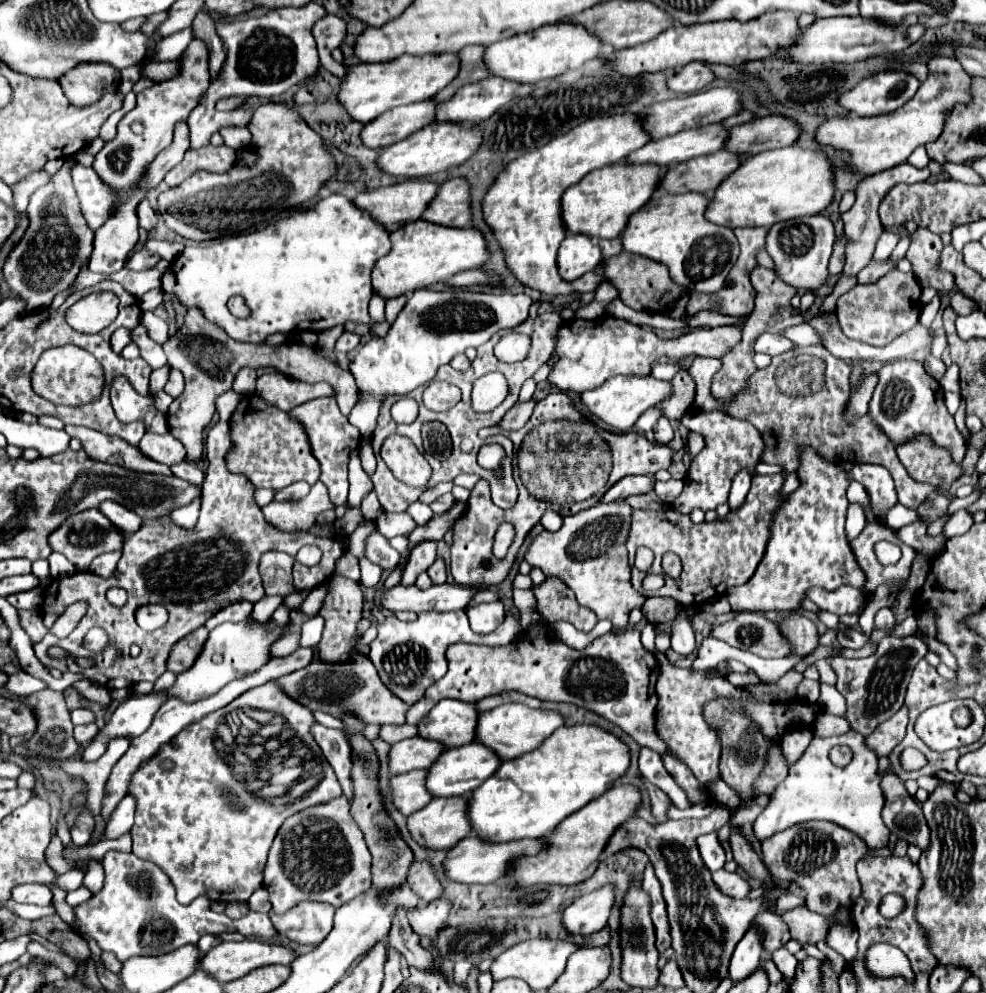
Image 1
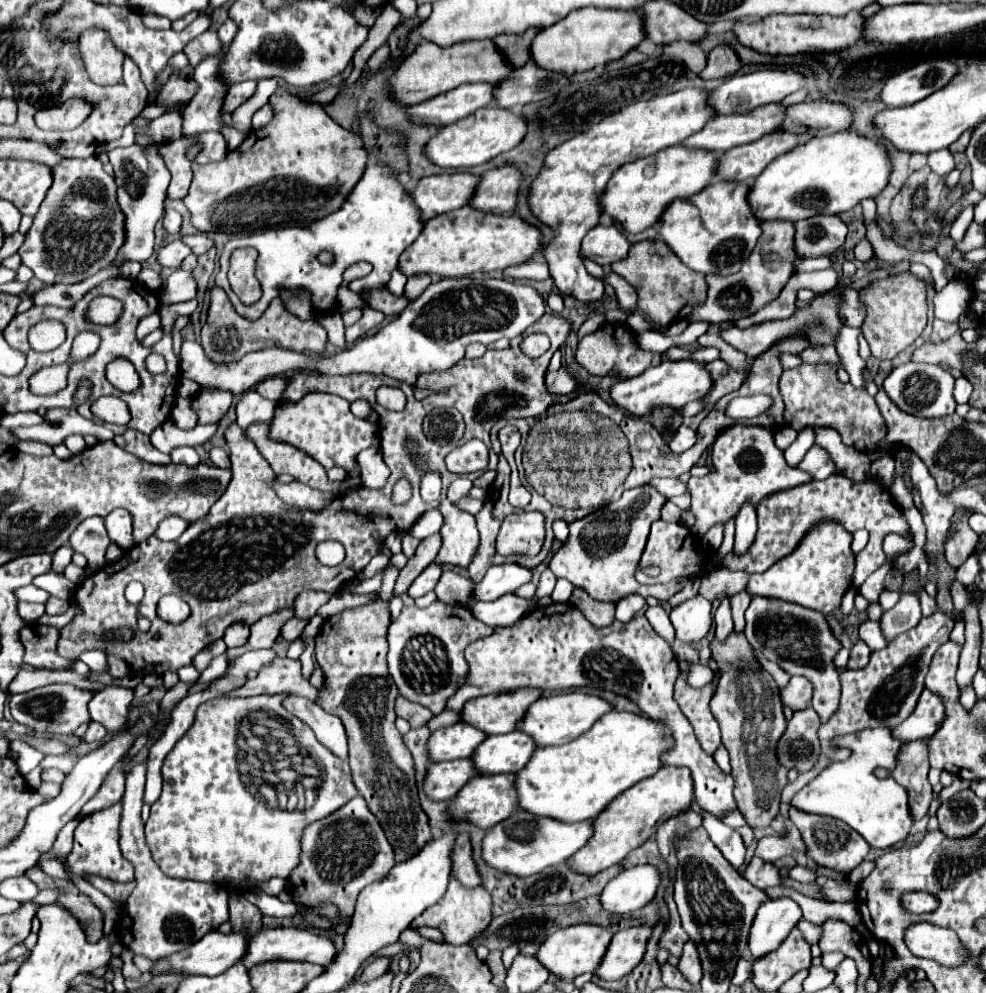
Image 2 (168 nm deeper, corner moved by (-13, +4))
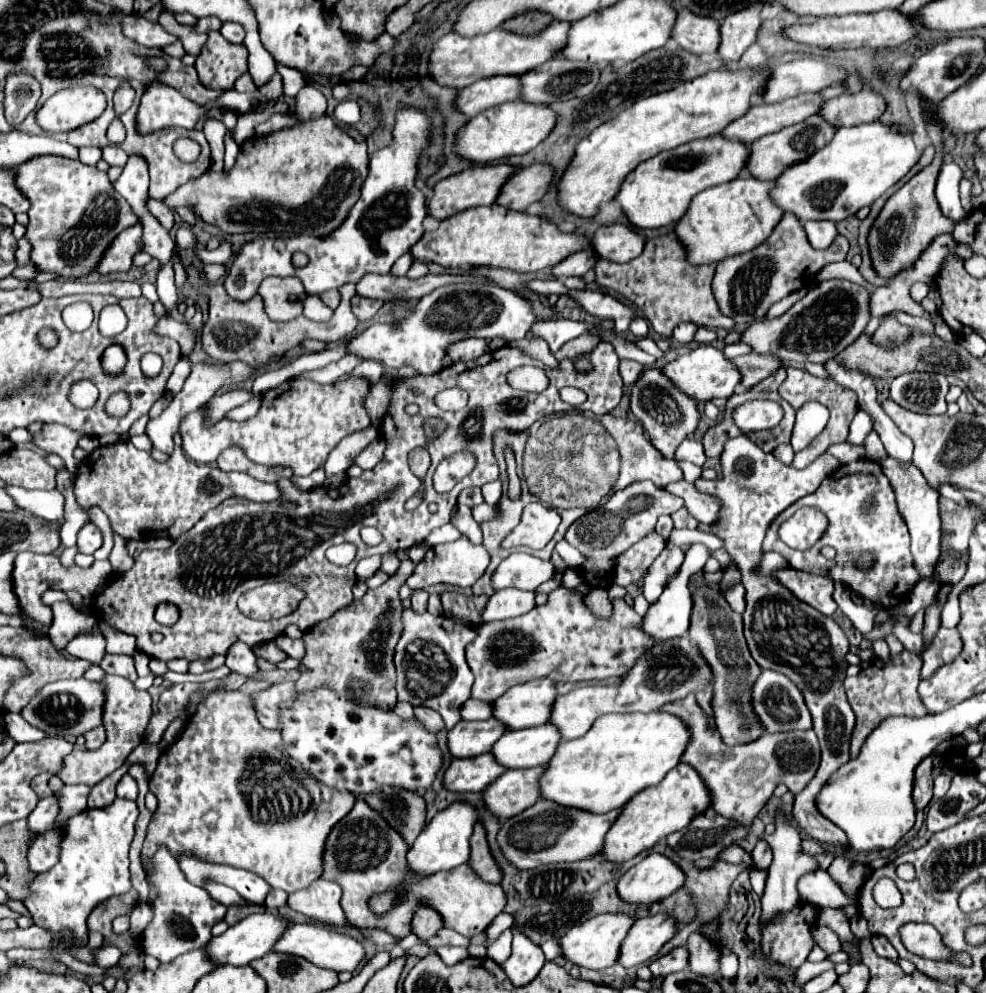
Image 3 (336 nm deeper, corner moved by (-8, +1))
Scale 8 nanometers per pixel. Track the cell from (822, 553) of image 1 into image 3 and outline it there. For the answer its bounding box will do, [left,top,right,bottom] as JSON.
[772,567,838,615]

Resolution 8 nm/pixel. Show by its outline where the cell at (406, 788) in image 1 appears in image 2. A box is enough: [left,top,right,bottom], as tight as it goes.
[425,758,479,802]

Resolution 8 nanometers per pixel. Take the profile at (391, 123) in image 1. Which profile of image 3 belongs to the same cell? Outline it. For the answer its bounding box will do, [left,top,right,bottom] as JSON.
[454,75,520,117]

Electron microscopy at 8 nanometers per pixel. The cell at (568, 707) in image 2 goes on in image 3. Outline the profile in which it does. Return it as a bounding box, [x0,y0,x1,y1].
[548,635,712,739]

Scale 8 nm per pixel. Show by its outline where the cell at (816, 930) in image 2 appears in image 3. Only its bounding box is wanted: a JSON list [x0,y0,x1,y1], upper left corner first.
[812,925,840,953]

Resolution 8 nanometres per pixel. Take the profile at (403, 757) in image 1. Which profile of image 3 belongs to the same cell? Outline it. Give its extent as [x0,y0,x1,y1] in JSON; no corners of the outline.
[448,719,506,759]

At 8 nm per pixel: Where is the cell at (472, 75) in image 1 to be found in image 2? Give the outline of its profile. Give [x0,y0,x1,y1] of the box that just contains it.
[495,28,541,68]

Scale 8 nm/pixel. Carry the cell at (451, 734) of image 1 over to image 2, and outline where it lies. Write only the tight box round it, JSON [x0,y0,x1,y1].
[463,688,541,734]

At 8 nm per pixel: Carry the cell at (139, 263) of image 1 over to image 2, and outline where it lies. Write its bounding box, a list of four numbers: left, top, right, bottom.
[159,240,191,272]

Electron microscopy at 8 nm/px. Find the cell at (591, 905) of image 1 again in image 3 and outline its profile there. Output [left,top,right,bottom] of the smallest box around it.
[616,853,684,905]

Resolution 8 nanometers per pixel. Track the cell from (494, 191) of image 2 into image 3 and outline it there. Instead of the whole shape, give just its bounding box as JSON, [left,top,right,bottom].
[496,163,552,211]

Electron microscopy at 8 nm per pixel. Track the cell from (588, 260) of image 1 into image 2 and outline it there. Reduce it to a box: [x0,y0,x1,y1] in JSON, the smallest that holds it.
[581,226,631,266]

